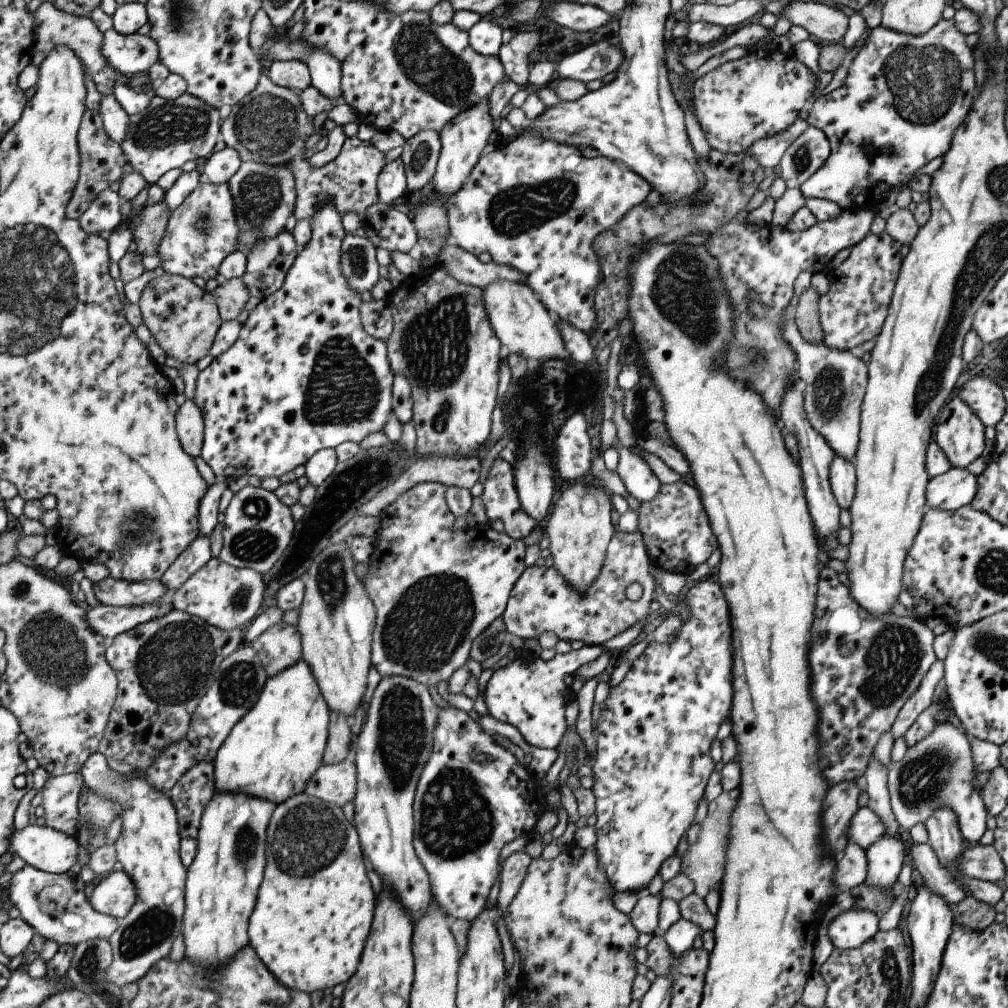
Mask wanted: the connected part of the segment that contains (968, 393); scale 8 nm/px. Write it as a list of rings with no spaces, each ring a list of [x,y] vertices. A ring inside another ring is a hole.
[[[986,376],[969,379],[957,397],[969,405],[984,427],[994,427],[1001,420],[1007,406],[1001,388]]]

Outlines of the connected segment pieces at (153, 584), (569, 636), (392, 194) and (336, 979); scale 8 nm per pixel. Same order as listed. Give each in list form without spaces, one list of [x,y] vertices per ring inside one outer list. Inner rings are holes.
[[[107,575],[92,585],[97,602],[112,607],[138,607],[164,596],[166,588],[160,580],[154,581],[118,581]]]
[[[616,531],[609,539],[598,575],[584,591],[568,585],[553,565],[525,567],[513,584],[500,617],[506,631],[522,639],[537,638],[541,632],[554,632],[558,639],[567,643],[602,646],[609,638],[621,634],[631,624],[650,614],[654,606],[652,592],[650,562],[641,535],[637,531]],[[631,583],[637,583],[642,588],[642,595],[636,601],[630,601],[625,594],[625,589]]]
[[[397,157],[379,171],[377,175],[376,191],[381,203],[391,204],[406,190],[406,176],[401,157]]]
[[[304,792],[289,797],[286,801],[278,804],[271,813],[265,833],[265,866],[261,884],[258,888],[255,906],[249,915],[247,936],[249,946],[265,965],[265,968],[284,986],[291,991],[301,991],[309,994],[313,991],[331,989],[336,984],[343,984],[355,972],[360,954],[367,935],[369,934],[372,914],[376,903],[376,896],[371,891],[371,885],[367,879],[363,862],[361,861],[362,848],[358,841],[355,827],[349,824],[343,815],[341,808],[329,804],[318,798],[306,795]]]

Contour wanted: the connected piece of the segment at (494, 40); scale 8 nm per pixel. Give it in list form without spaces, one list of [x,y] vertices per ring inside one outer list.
[[[479,19],[467,29],[469,46],[483,56],[496,56],[501,43],[502,27],[494,22]]]

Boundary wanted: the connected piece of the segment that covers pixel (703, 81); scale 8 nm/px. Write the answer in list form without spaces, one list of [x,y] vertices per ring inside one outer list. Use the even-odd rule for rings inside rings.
[[[766,40],[759,48],[749,48],[744,56],[717,66],[696,78],[692,84],[692,112],[696,116],[705,140],[711,149],[734,155],[746,151],[757,139],[770,137],[789,128],[798,117],[800,109],[807,108],[812,99],[816,77],[791,51],[780,52],[777,44]]]

